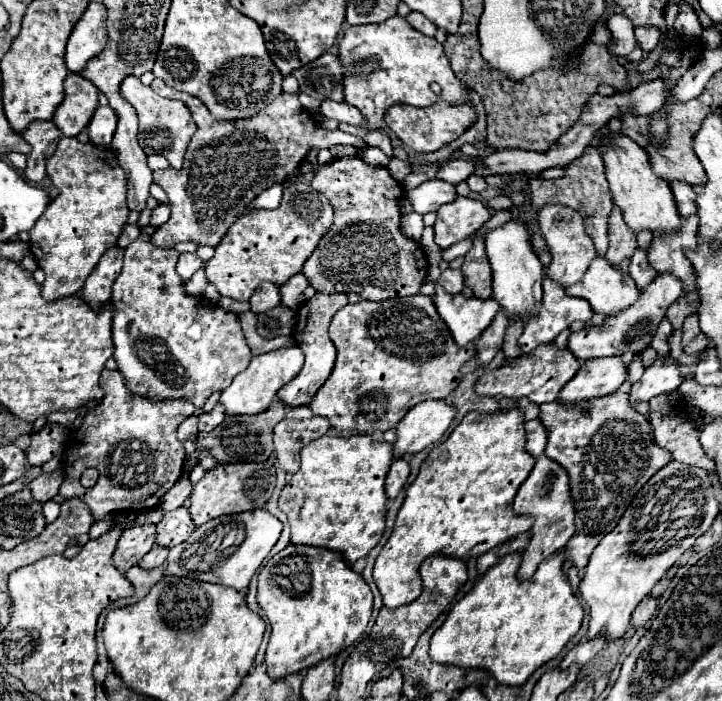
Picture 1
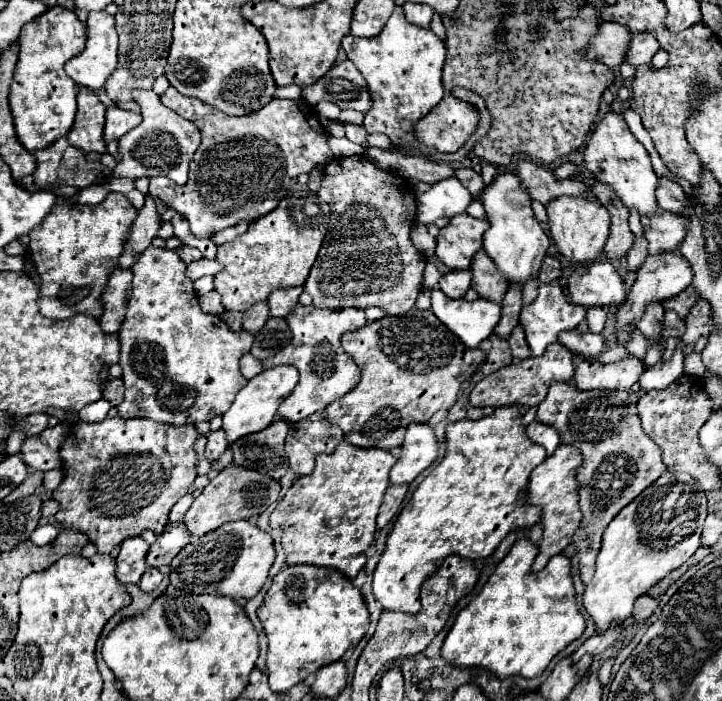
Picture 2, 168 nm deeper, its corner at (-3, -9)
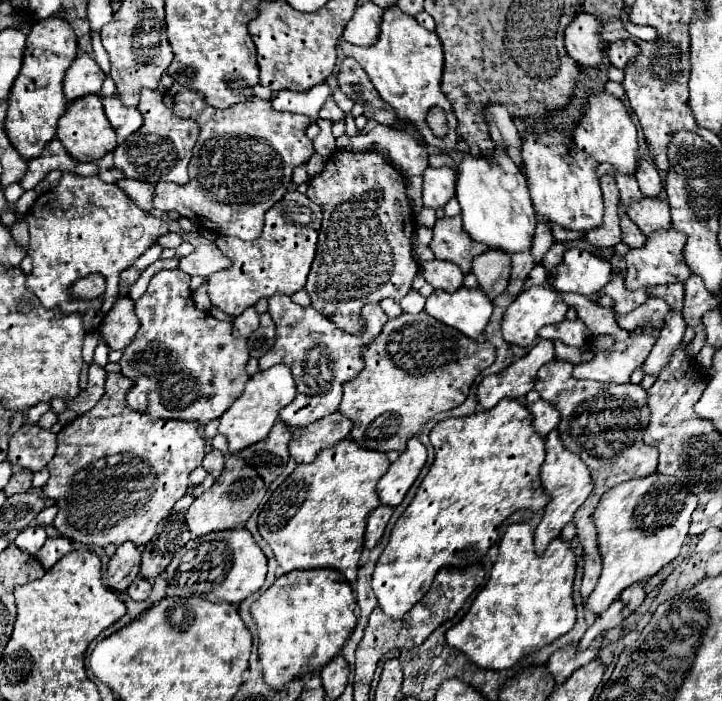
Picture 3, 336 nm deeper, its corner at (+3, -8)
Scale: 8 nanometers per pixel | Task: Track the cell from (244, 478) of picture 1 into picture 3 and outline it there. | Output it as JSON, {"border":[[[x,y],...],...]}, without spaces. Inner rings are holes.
{"border":[[[233,454],[227,458],[219,480],[215,480],[215,484],[209,490],[205,490],[201,496],[197,496],[195,502],[189,506],[185,514],[187,526],[193,536],[205,536],[209,532],[233,530],[237,526],[243,526],[259,506],[265,492],[267,488],[265,488],[265,482],[259,478],[259,474],[243,458]]]}

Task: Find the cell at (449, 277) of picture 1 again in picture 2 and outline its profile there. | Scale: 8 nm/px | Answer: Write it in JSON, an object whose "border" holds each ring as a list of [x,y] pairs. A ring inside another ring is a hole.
{"border":[[[451,271],[439,279],[441,291],[451,299],[463,297],[467,293],[469,285],[471,285],[471,273],[469,271]]]}

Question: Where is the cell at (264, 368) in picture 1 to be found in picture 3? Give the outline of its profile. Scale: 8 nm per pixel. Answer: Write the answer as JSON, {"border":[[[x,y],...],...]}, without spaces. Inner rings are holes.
{"border":[[[273,366],[269,370],[257,372],[255,376],[249,378],[245,392],[231,404],[231,408],[219,418],[219,432],[227,438],[229,442],[229,452],[237,454],[239,450],[267,438],[269,430],[273,428],[279,410],[287,406],[295,398],[295,382],[291,376],[291,370],[287,366]]]}

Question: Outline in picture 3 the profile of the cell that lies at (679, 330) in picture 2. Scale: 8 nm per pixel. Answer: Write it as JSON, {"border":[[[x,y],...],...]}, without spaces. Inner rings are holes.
{"border":[[[649,298],[643,308],[635,308],[627,316],[621,316],[617,324],[627,331],[641,330],[645,326],[663,328],[663,314],[669,312],[669,306],[659,298]]]}

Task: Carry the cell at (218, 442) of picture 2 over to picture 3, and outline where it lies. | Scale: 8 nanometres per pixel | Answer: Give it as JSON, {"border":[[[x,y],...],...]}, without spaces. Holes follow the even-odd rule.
{"border":[[[211,450],[205,458],[203,458],[203,468],[213,476],[217,478],[223,470],[223,464],[225,464],[225,456],[219,452],[219,450]]]}

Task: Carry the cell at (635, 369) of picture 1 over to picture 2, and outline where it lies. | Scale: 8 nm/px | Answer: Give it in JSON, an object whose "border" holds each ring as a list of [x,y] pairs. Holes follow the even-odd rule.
{"border":[[[635,329],[633,331],[633,337],[631,337],[631,341],[629,341],[629,345],[625,347],[631,355],[635,355],[637,359],[645,359],[645,353],[647,353],[647,341],[645,341],[645,337],[643,337],[643,333],[639,331],[639,329]]]}

